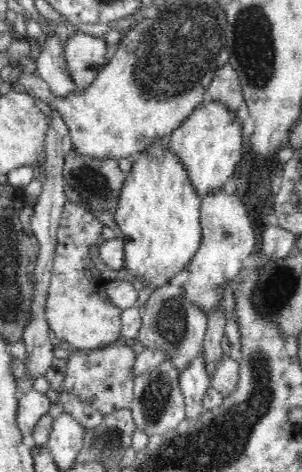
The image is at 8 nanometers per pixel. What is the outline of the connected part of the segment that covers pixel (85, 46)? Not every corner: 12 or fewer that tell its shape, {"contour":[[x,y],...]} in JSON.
{"contour":[[71,31],[64,45],[79,91],[107,65],[103,36]]}

